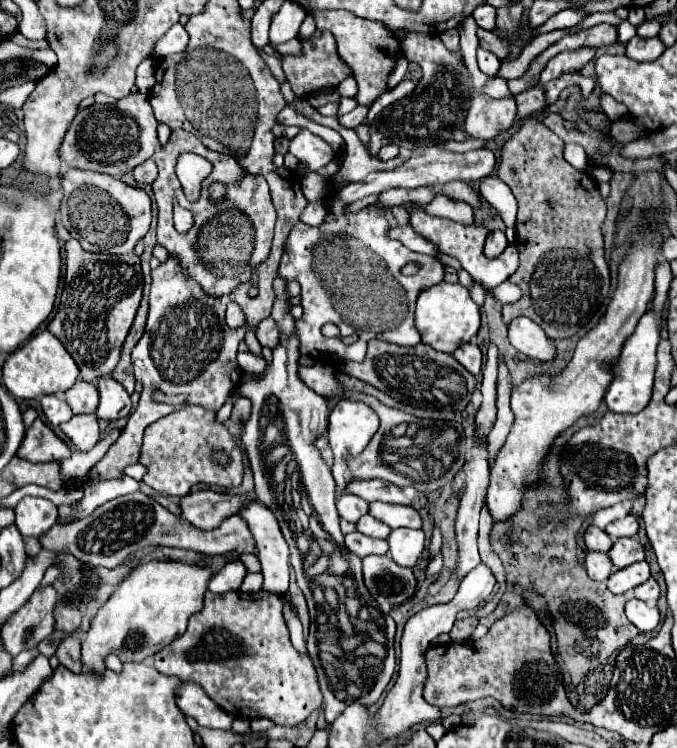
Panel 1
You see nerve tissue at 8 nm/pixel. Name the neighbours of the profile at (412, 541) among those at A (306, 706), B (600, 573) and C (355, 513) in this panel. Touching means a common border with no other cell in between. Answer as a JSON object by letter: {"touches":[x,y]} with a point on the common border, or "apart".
{"A":"apart","B":"apart","C":"apart"}

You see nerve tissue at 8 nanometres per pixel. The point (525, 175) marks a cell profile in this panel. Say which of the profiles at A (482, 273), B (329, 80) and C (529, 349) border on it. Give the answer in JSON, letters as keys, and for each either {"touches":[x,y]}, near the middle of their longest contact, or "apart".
{"A":{"touches":[518,261]},"B":"apart","C":{"touches":[535,323]}}

